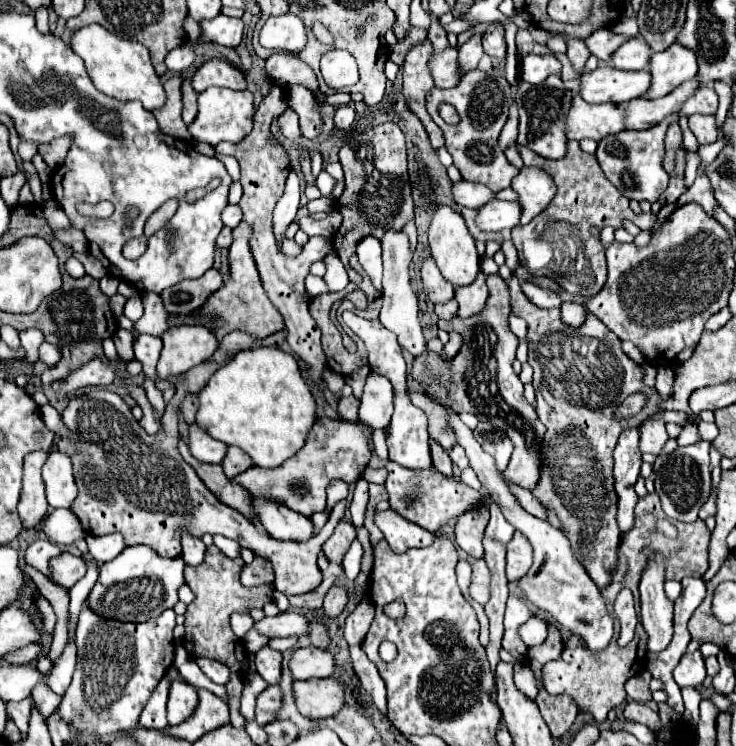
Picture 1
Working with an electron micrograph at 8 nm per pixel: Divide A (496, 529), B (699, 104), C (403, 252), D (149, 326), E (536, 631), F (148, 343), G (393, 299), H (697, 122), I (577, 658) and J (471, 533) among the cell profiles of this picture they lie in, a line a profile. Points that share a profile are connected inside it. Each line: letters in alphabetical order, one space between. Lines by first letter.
A
B
C G
D
E
F
H
I
J

